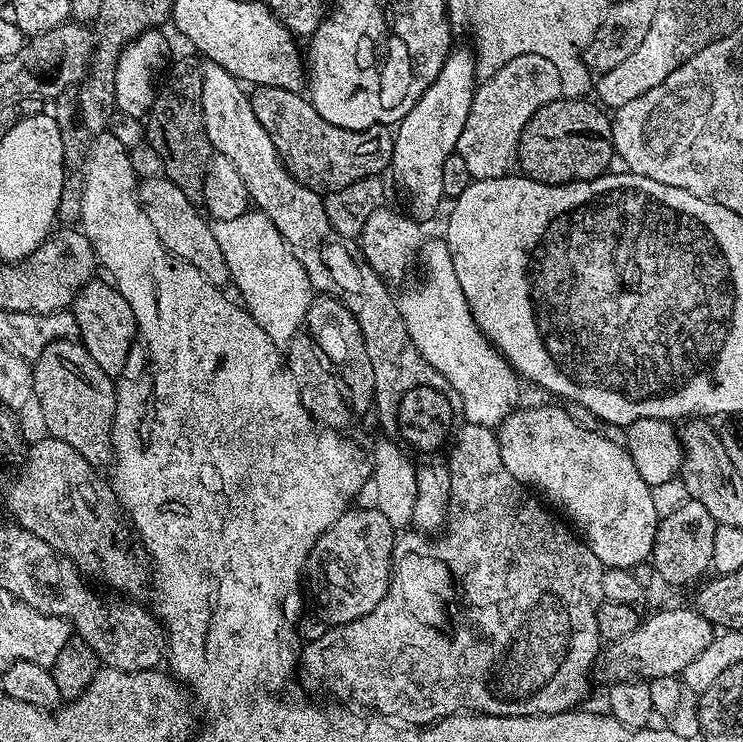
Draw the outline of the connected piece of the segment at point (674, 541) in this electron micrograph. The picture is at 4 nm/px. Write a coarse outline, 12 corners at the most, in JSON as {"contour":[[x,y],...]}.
{"contour":[[689,498],[657,523],[650,564],[668,584],[712,568],[717,522]]}

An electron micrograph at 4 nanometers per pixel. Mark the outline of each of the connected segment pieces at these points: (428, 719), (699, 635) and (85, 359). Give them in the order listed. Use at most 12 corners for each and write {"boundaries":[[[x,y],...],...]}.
{"boundaries":[[[455,429],[442,534],[302,676],[408,726],[584,704],[606,569]],[[695,607],[647,617],[607,649],[648,682],[679,677],[713,639]],[[79,339],[32,364],[52,437],[113,461],[117,388]]]}

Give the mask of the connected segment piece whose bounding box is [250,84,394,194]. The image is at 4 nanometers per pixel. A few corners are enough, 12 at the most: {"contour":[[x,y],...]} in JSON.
{"contour":[[253,87],[295,180],[327,194],[389,171],[391,127],[334,126],[307,95]]}

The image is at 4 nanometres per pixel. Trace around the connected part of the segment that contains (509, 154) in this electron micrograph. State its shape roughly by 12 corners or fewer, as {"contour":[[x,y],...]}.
{"contour":[[518,54],[483,81],[455,155],[509,175],[522,130],[561,96],[558,66]]}

